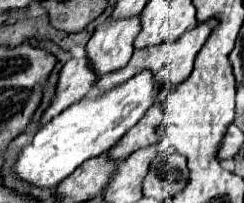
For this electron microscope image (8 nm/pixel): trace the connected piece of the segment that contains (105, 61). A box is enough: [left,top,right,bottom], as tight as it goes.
[86,19,138,77]

